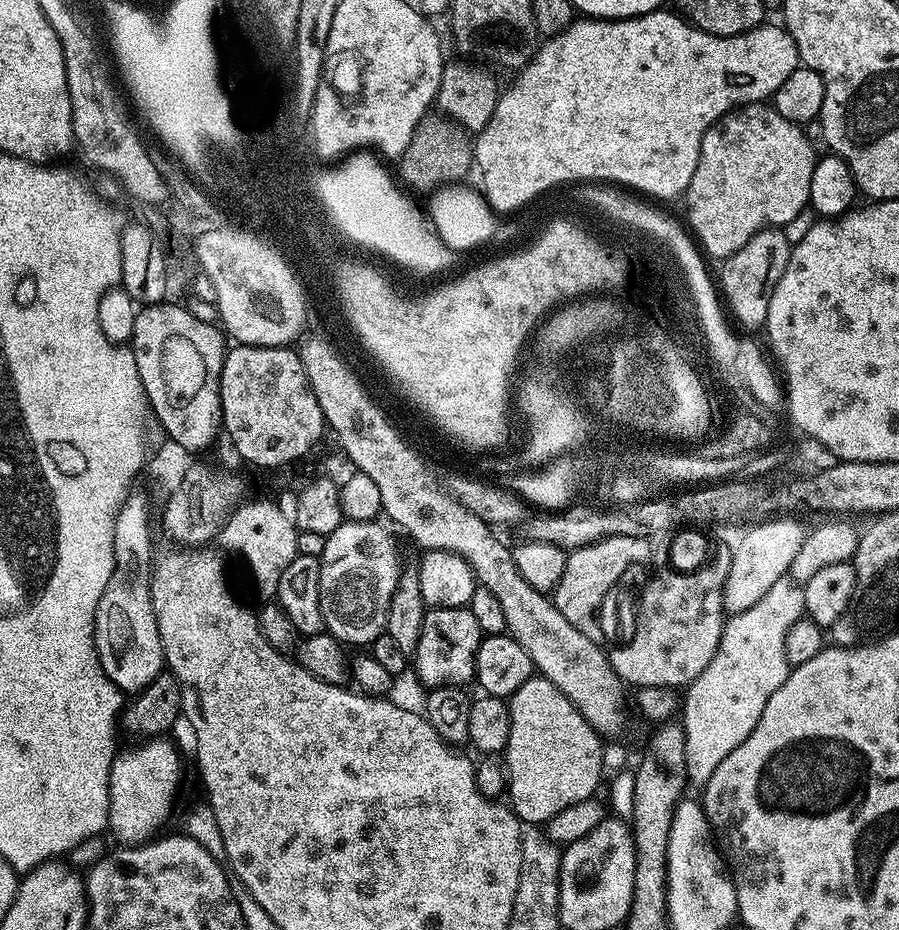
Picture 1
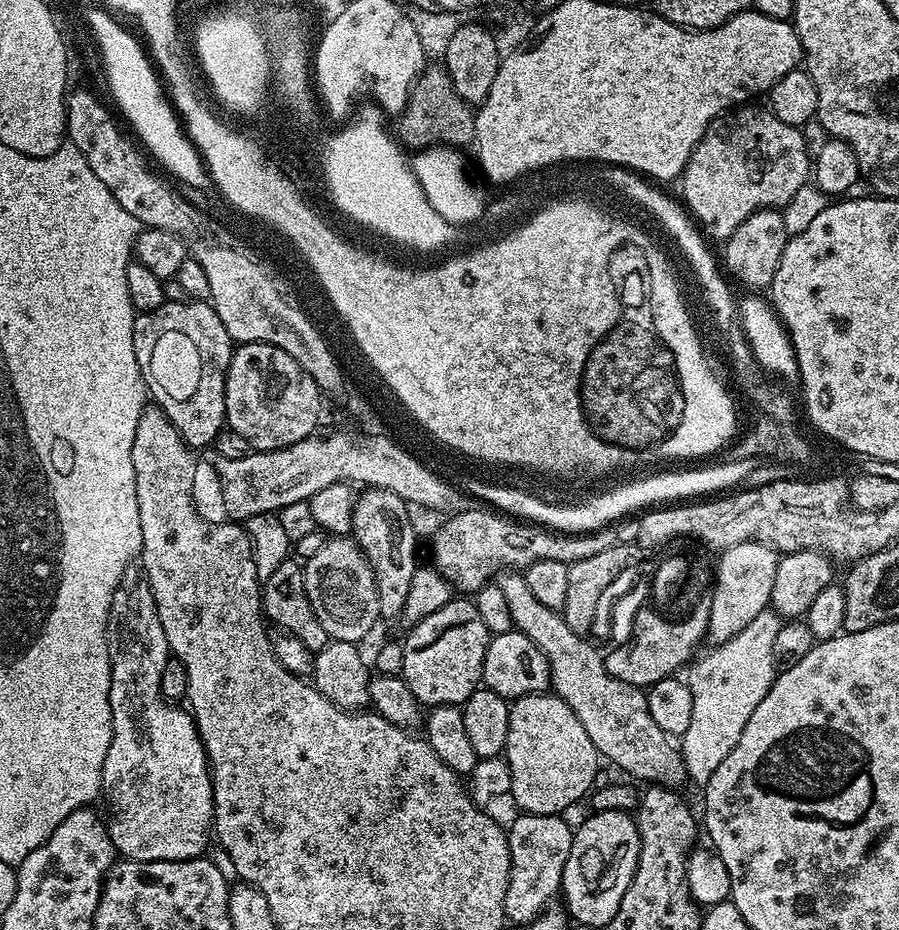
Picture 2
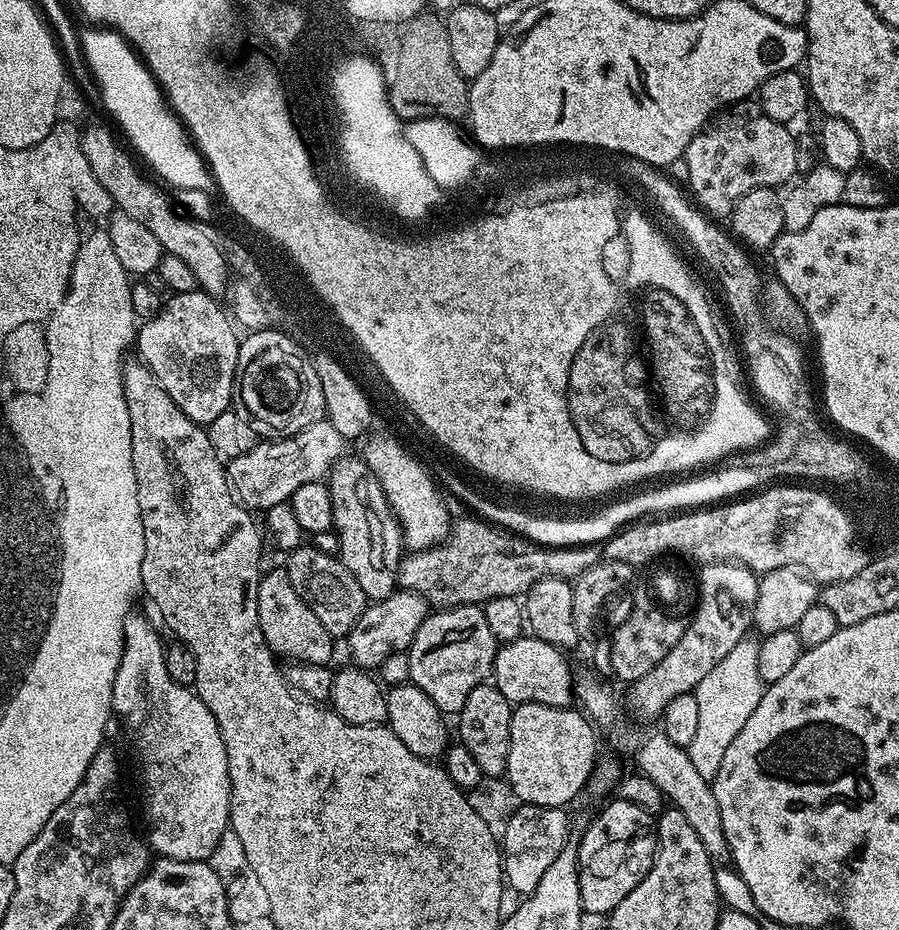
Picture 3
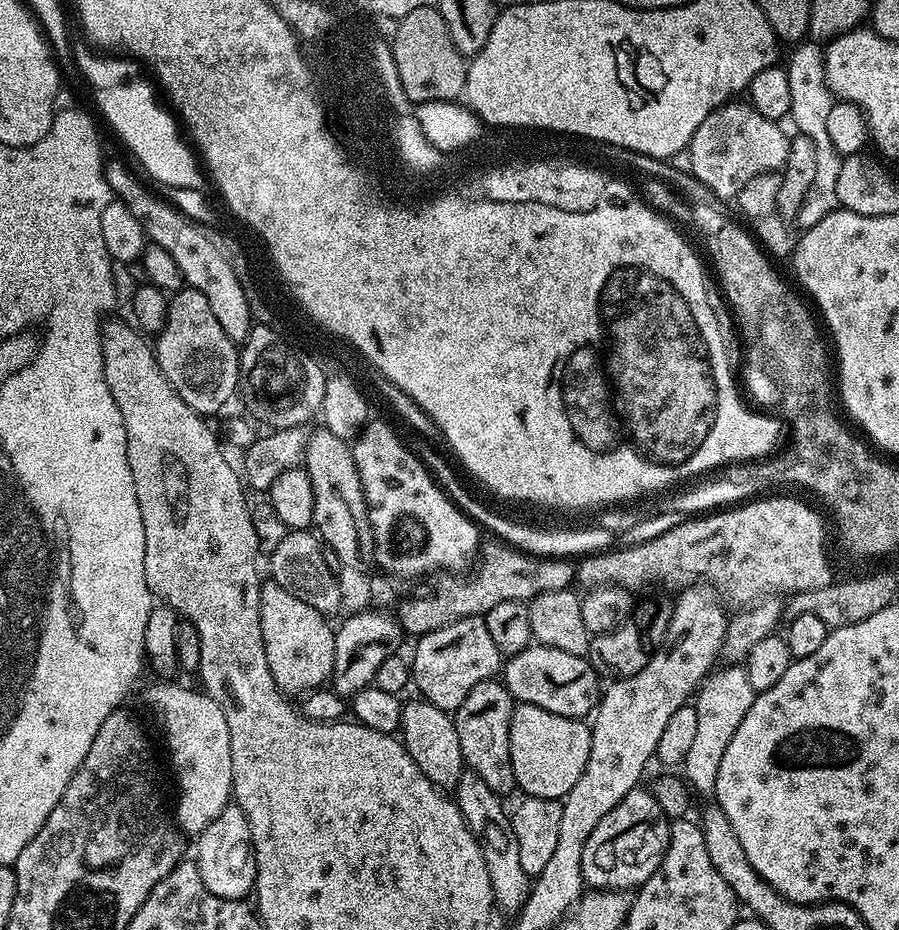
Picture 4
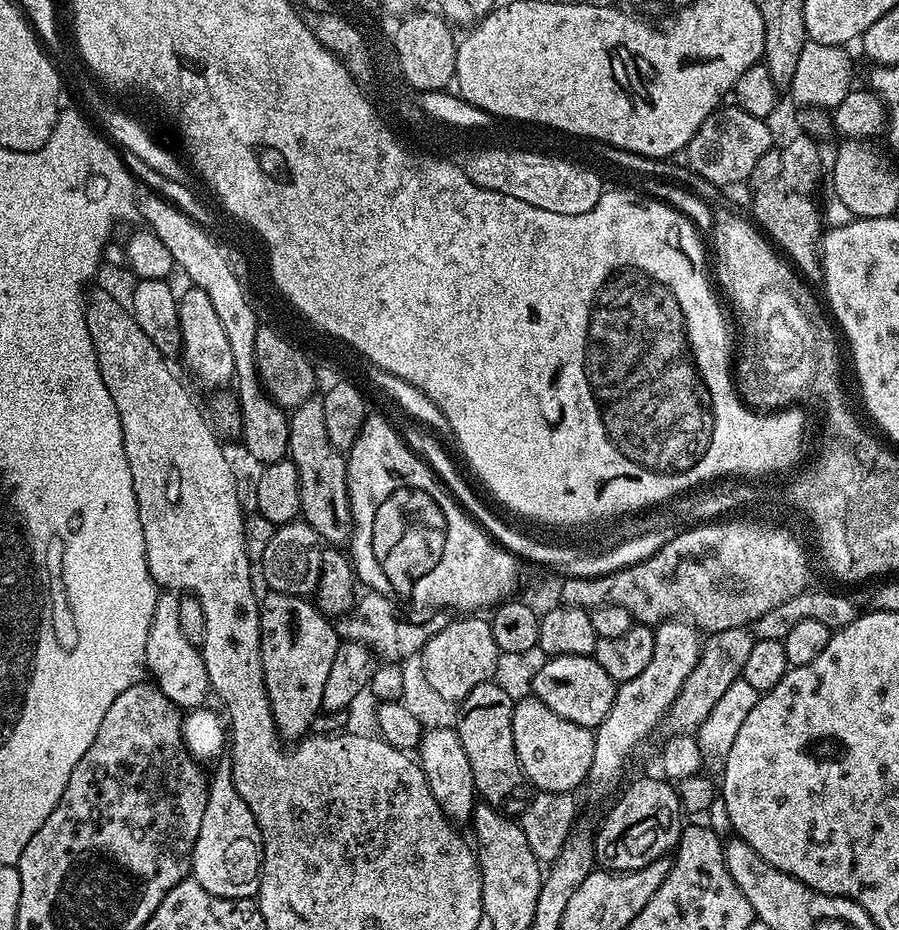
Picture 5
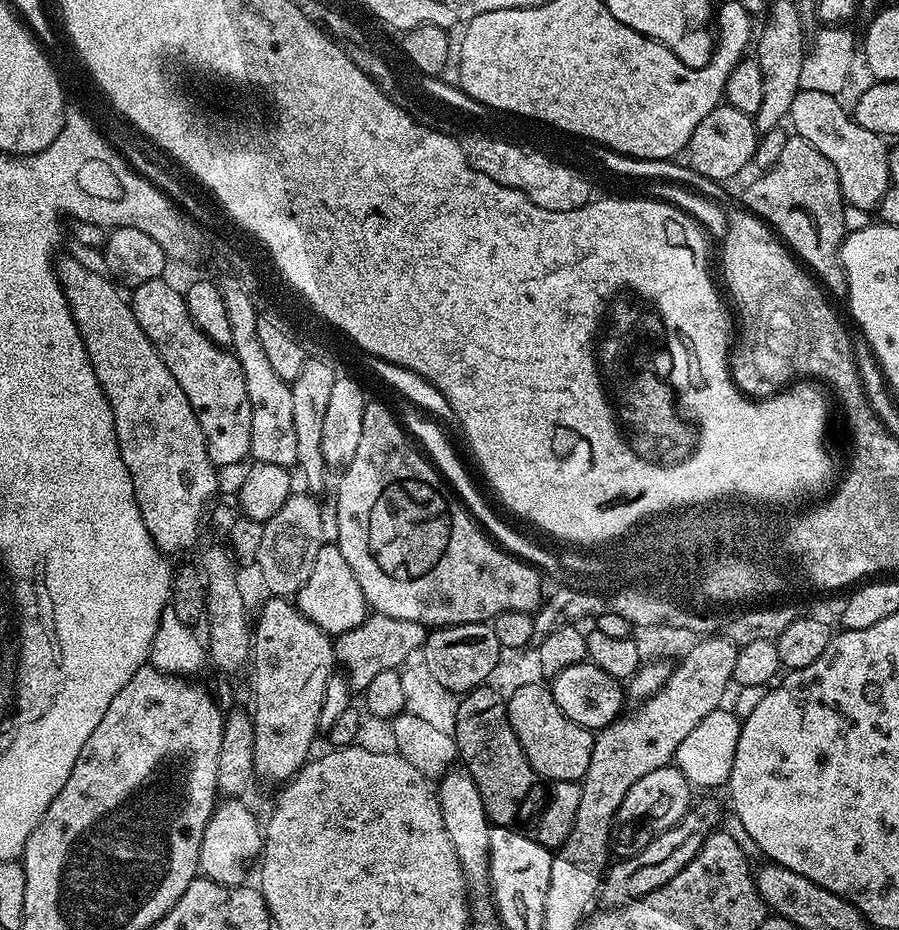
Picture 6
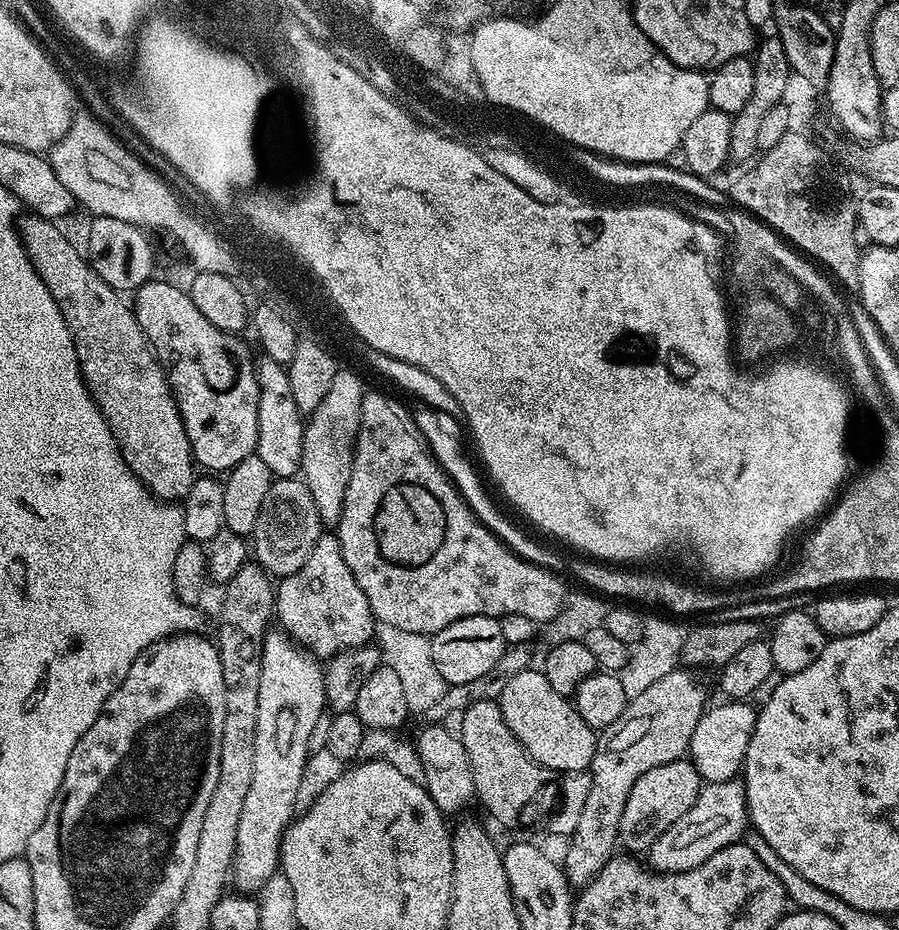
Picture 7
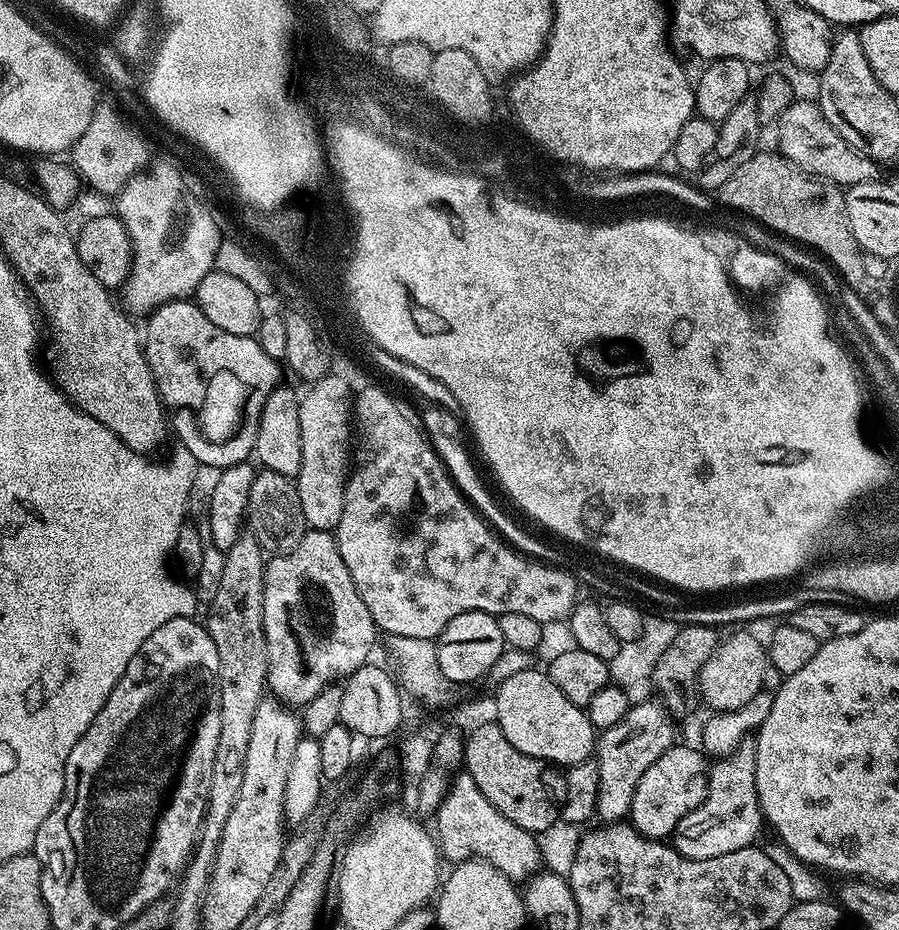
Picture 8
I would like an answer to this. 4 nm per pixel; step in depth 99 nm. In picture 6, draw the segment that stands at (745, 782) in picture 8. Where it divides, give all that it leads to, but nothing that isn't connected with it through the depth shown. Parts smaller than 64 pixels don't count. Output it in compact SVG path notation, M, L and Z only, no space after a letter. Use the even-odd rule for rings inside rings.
M708 800L701 808L696 806L689 810L674 827L665 828L663 832L653 835L652 841L629 860L624 860L621 864L613 863L602 877L602 898L604 894L605 905L619 906L630 900L639 900L670 882L674 874L678 874L695 858L704 840L721 823L721 819L722 812L716 809L714 801Z

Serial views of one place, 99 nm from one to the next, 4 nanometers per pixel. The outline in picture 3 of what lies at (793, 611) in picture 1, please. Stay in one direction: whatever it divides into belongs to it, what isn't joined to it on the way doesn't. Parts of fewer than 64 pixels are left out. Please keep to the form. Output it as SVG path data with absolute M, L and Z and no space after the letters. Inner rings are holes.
M745 638L698 682L695 695L698 702L698 728L686 751L690 762L698 769L698 774L710 782L715 780L718 770L722 770L722 758L730 750L730 742L738 738L738 730L746 726L750 714L758 707L766 687L763 678L758 674L759 643L752 638Z

